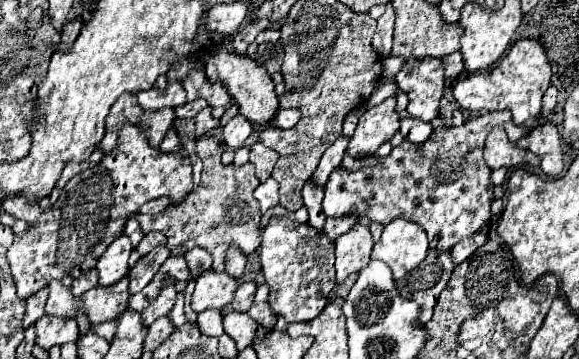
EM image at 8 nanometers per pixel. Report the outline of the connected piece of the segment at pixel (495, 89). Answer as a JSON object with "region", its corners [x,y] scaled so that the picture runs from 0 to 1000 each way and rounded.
{"region":[[[896,111],[879,139],[879,150],[845,195],[845,206],[824,201],[789,223],[782,240],[782,273],[803,306],[824,306],[824,312],[879,306],[886,318],[886,340],[903,345],[931,323],[934,273],[948,240],[952,240],[952,178],[941,156],[941,139],[924,111]]]}

